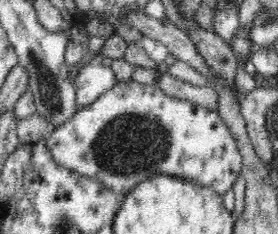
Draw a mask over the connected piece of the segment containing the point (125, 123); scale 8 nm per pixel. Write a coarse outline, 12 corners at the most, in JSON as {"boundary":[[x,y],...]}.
{"boundary":[[118,81],[49,132],[120,197],[158,174],[221,195],[243,166],[217,111]]}

